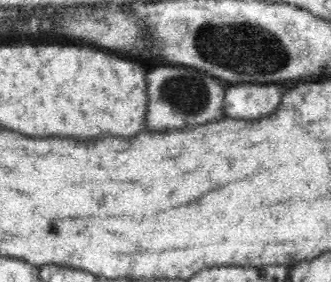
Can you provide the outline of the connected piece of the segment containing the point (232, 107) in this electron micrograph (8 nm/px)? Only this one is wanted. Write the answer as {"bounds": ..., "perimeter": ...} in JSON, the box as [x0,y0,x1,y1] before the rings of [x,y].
{"bounds":[223,82,286,121],"perimeter":[[[274,82],[232,84],[225,89],[223,111],[228,117],[242,117],[246,121],[250,121],[250,117],[266,117],[266,113],[274,113],[274,105],[282,101],[282,93],[286,93],[286,87]]]}

